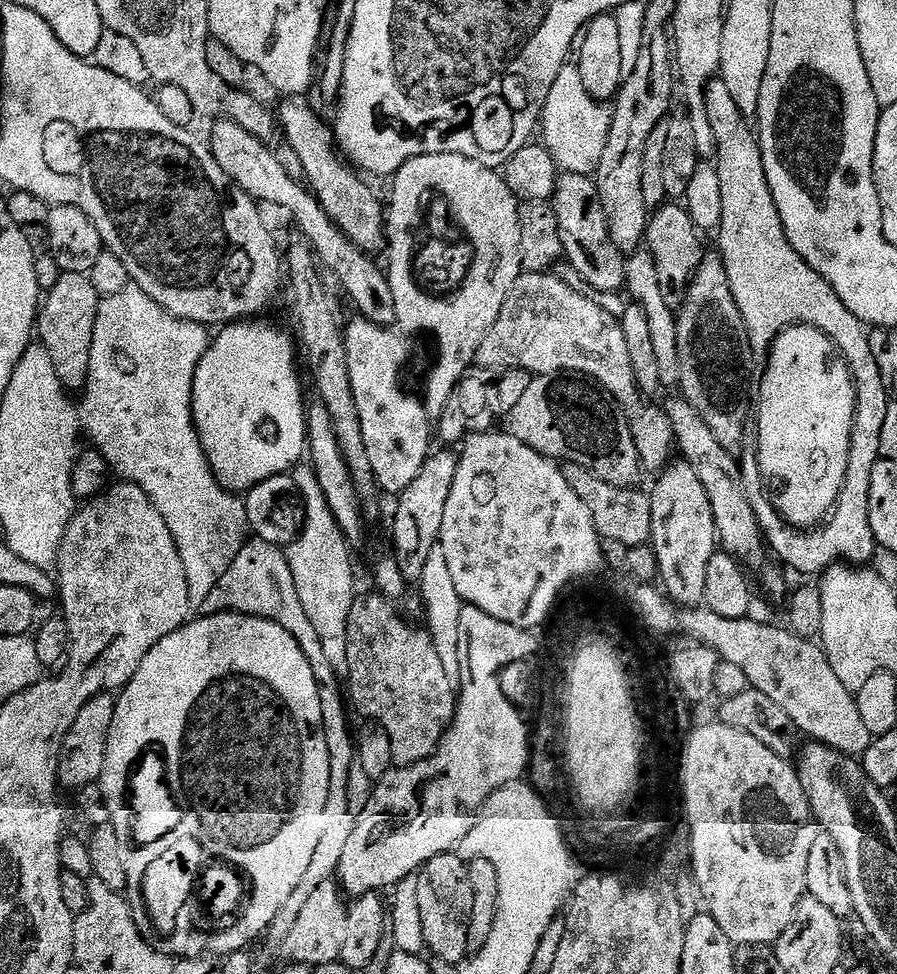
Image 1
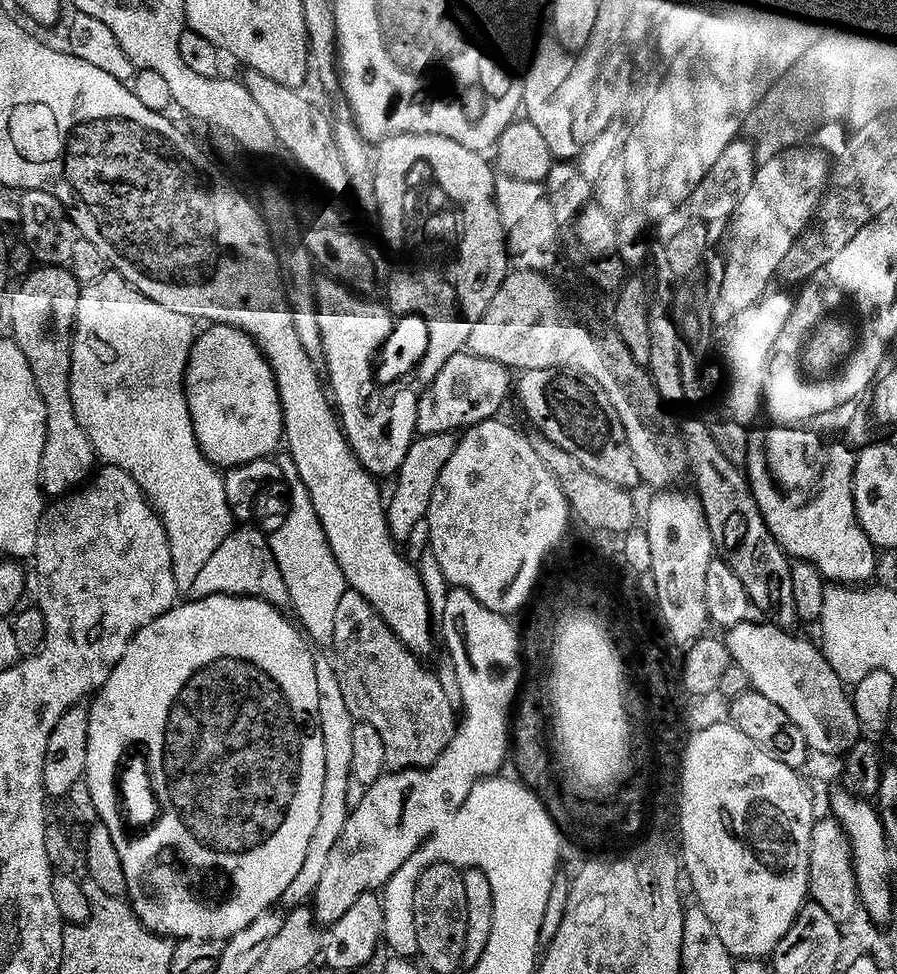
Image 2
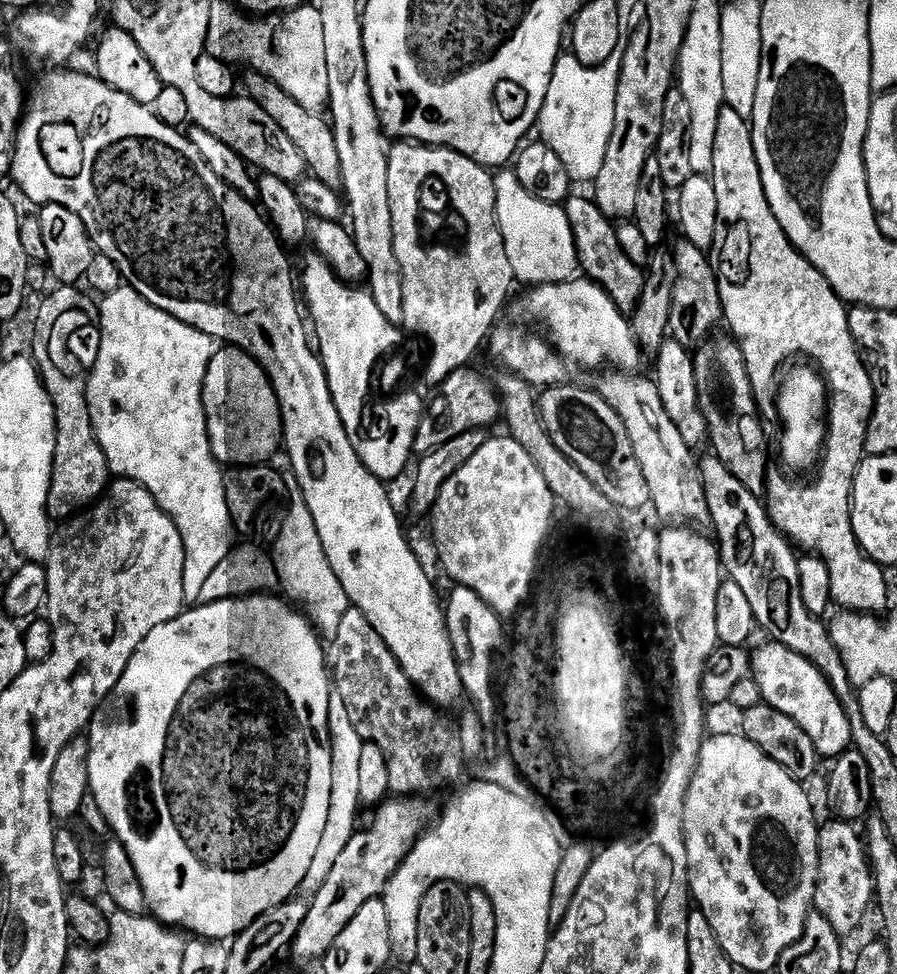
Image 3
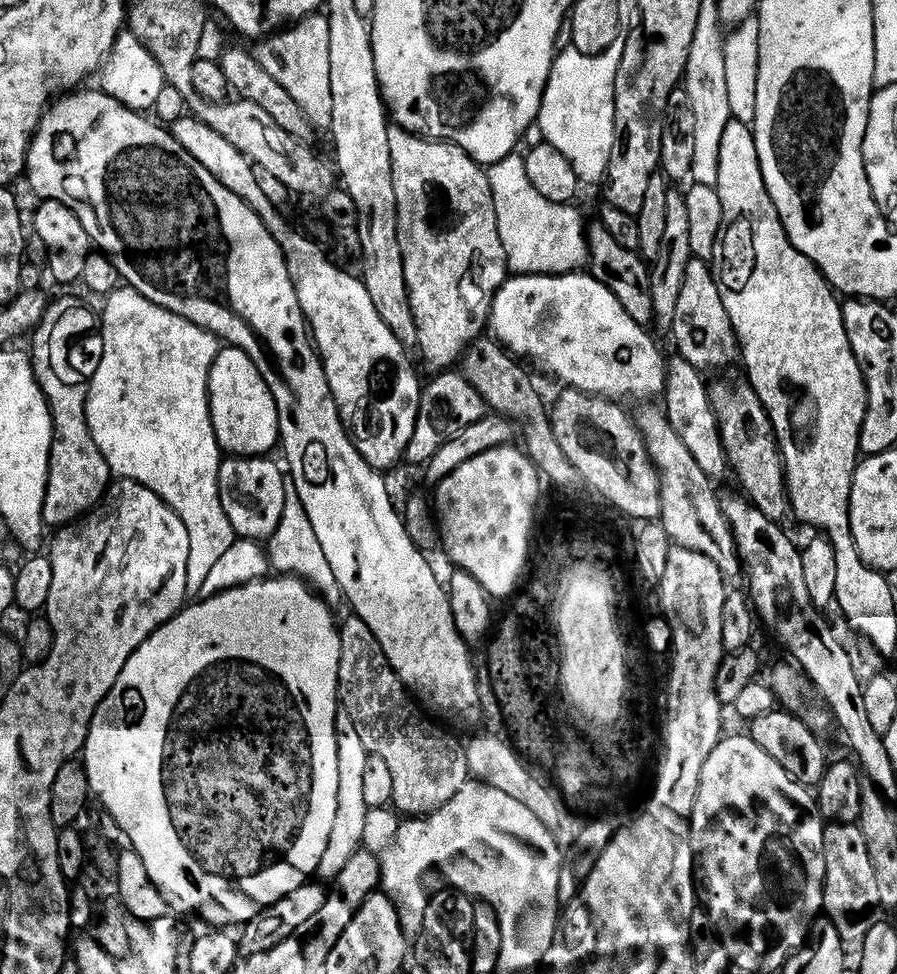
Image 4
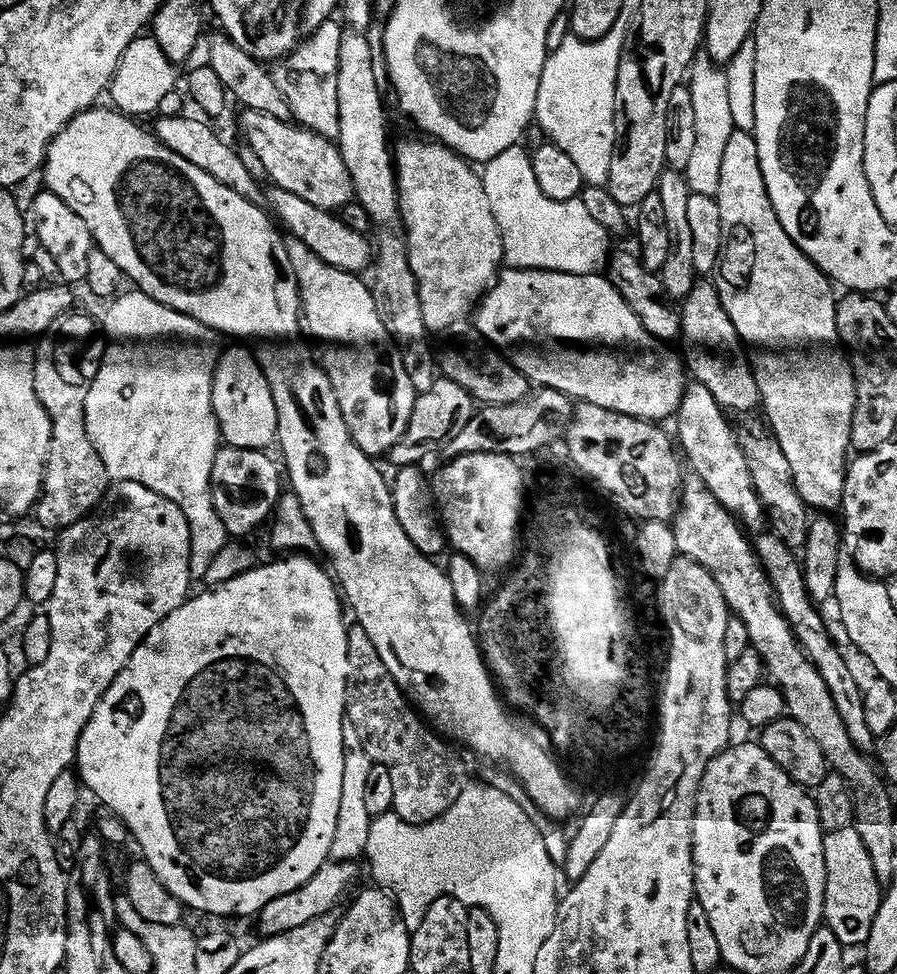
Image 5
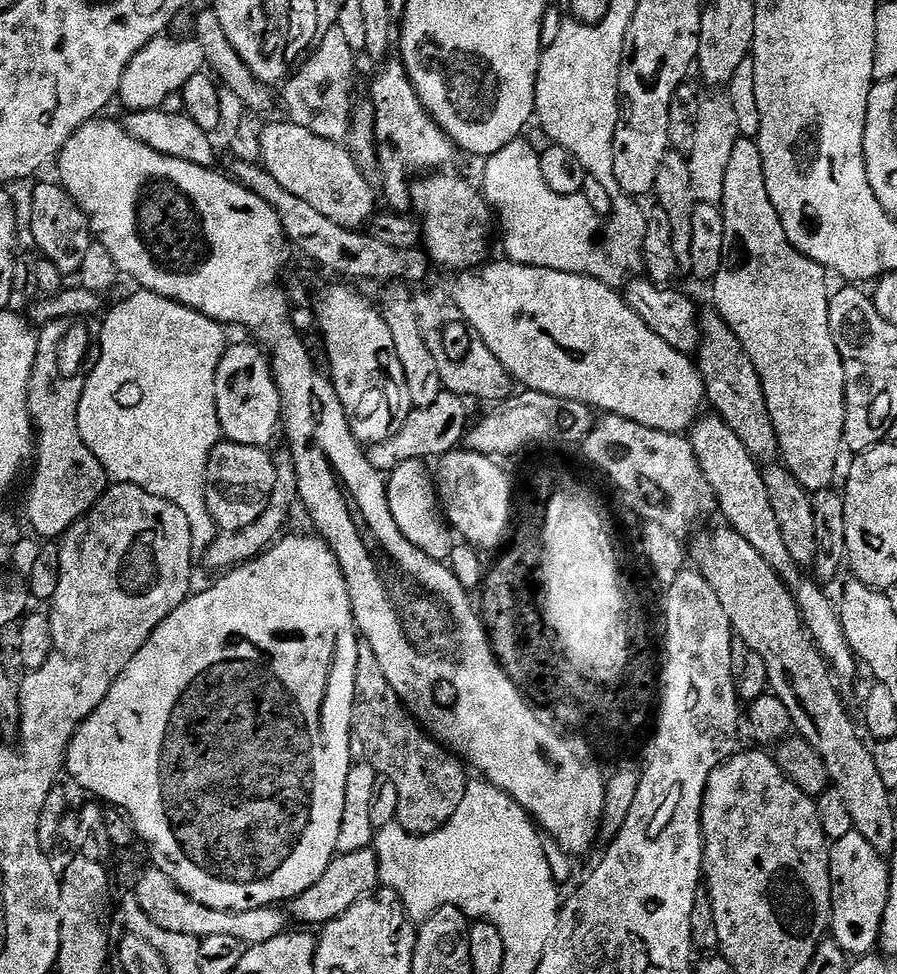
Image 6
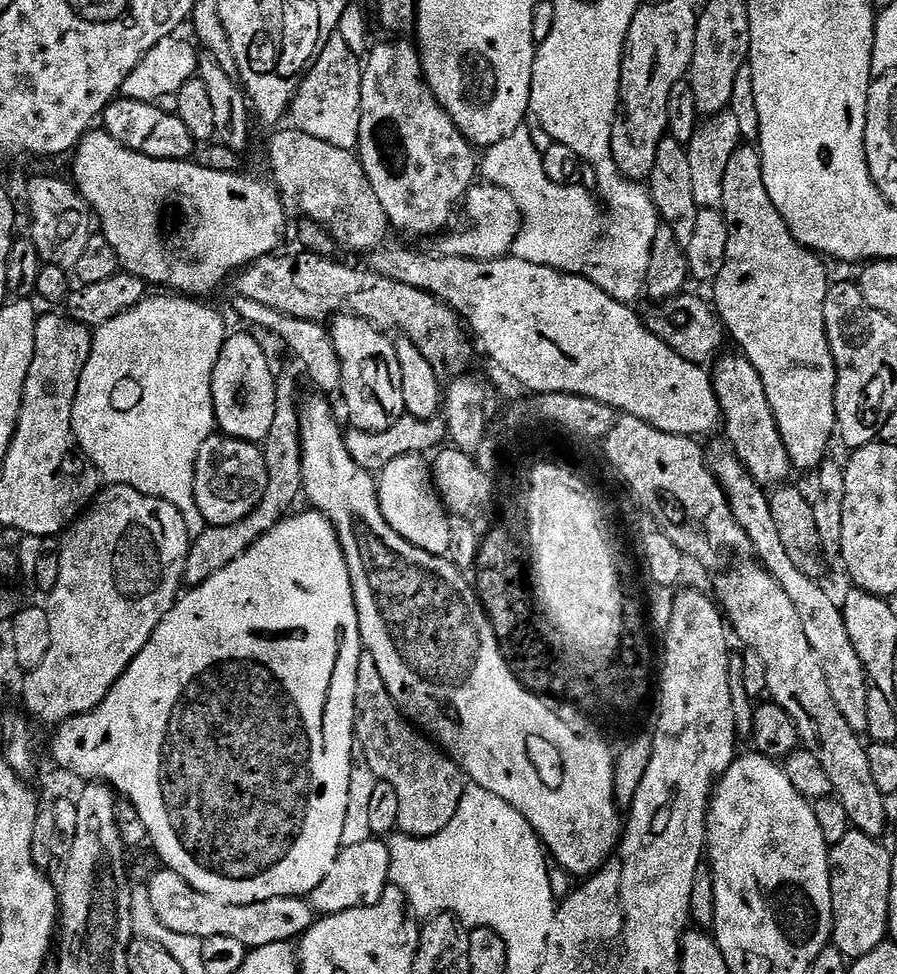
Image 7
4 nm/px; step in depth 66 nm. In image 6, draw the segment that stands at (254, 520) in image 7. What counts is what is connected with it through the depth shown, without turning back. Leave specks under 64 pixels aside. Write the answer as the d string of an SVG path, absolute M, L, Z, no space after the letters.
M287 450L278 451L273 455L274 464L274 490L270 494L270 502L266 510L262 510L256 522L250 522L250 526L242 526L242 530L233 532L221 531L210 542L210 546L202 554L202 560L208 568L220 568L219 570L231 570L240 565L250 562L256 556L260 556L267 548L272 547L277 540L281 539L285 531L284 523L292 512L292 507L297 507L300 491L298 490L298 474L294 470L292 453Z

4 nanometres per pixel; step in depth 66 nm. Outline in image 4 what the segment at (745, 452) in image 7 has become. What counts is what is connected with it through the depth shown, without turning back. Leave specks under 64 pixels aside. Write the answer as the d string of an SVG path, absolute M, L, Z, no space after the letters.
M695 258L686 266L686 278L682 278L682 294L678 294L678 310L674 310L670 333L671 339L676 339L678 355L701 370L728 368L741 359L736 327L730 322L730 314L726 314L726 306L722 306L716 272L708 267L705 261Z

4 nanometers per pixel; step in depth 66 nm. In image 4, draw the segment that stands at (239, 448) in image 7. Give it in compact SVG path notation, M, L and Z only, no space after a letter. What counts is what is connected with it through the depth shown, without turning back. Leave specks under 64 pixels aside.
M241 456L220 461L216 481L220 487L222 510L230 518L230 526L237 537L257 542L267 542L278 530L286 506L286 472L274 461L264 456Z

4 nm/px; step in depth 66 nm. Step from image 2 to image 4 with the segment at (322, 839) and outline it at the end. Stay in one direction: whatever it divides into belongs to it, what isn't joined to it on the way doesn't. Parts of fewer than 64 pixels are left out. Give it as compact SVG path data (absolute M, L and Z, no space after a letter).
M343 714L336 717L336 738L338 740L338 796L337 796L337 813L334 814L334 826L330 829L330 840L326 842L326 850L322 853L322 860L316 871L316 876L321 881L335 881L336 875L341 872L346 862L361 851L364 843L364 831L366 830L366 818L370 809L365 801L365 792L362 791L365 785L365 771L367 770L369 754L366 746L362 746L362 738L358 738L358 730L354 730L354 722Z

